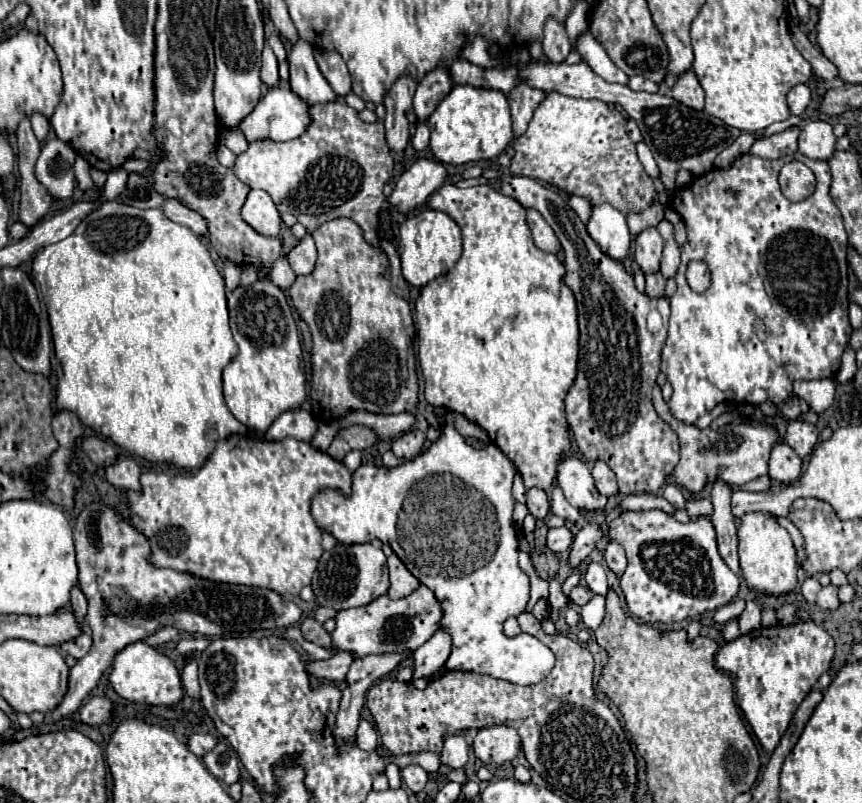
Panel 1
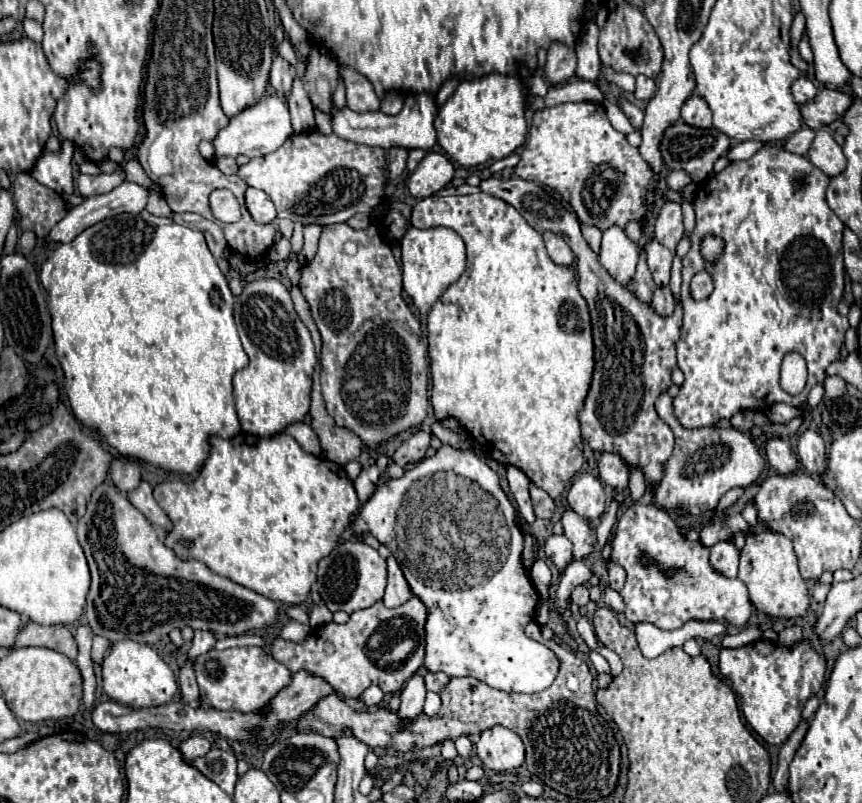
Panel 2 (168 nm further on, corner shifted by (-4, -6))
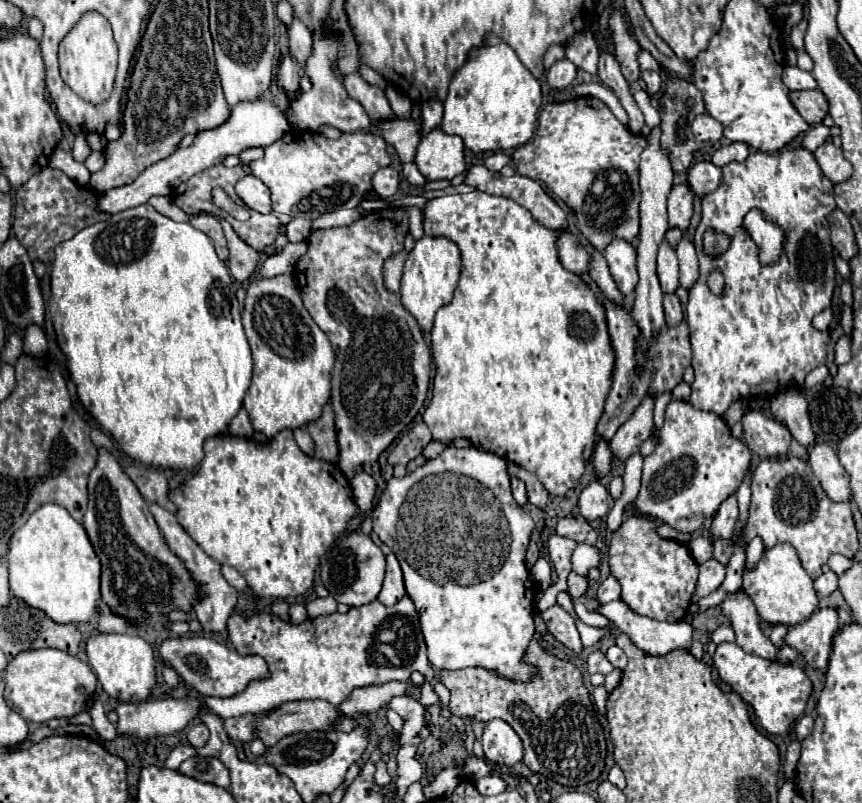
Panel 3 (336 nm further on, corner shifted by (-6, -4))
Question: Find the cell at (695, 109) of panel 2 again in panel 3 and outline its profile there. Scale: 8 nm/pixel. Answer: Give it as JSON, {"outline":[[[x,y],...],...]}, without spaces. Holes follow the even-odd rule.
{"outline":[[[710,114],[698,116],[692,122],[692,132],[700,142],[718,142],[722,138],[722,124],[716,122]]]}

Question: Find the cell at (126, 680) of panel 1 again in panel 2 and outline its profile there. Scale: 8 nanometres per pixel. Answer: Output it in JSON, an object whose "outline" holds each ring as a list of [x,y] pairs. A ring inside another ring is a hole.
{"outline":[[[122,640],[112,644],[102,660],[102,684],[104,692],[126,706],[162,706],[174,700],[178,694],[178,682],[170,666],[146,644],[134,640]]]}

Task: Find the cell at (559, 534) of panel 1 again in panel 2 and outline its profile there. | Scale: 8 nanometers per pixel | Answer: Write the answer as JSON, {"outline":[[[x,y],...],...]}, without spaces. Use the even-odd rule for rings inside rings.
{"outline":[[[564,534],[562,536],[550,536],[544,548],[546,548],[546,556],[554,562],[554,566],[560,572],[572,560],[572,542]]]}

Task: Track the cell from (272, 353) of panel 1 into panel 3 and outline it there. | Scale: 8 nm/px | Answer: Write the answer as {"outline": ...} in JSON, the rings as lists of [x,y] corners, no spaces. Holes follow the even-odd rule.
{"outline":[[[280,274],[276,278],[262,278],[248,286],[246,308],[242,314],[242,324],[246,338],[252,348],[254,358],[254,376],[244,398],[244,408],[250,414],[252,426],[256,432],[262,432],[268,438],[274,438],[280,430],[294,430],[306,426],[320,418],[324,404],[330,400],[330,378],[334,366],[334,350],[328,336],[312,322],[308,310],[304,310],[300,288],[292,274]]]}

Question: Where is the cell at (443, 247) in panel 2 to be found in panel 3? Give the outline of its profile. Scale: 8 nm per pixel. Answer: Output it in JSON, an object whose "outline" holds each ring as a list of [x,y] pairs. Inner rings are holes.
{"outline":[[[424,236],[422,240],[416,242],[414,250],[410,252],[404,264],[400,296],[402,296],[404,308],[418,320],[424,334],[432,330],[436,310],[452,302],[452,294],[458,284],[458,278],[460,278],[460,250],[452,240]]]}

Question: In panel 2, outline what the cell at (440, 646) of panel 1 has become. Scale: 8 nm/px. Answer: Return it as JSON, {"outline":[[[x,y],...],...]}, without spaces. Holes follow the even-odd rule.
{"outline":[[[412,676],[406,682],[406,686],[402,688],[402,696],[400,696],[402,702],[398,708],[398,716],[400,718],[416,718],[418,714],[422,714],[424,696],[426,696],[424,676]]]}

